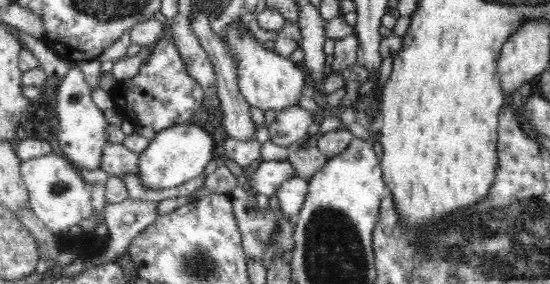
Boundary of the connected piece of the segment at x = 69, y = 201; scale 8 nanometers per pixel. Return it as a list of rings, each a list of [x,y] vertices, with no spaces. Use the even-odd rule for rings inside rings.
[[[51,153],[22,161],[20,173],[28,191],[30,209],[51,232],[65,235],[71,226],[93,216],[92,186],[85,183],[81,173],[65,156]]]

